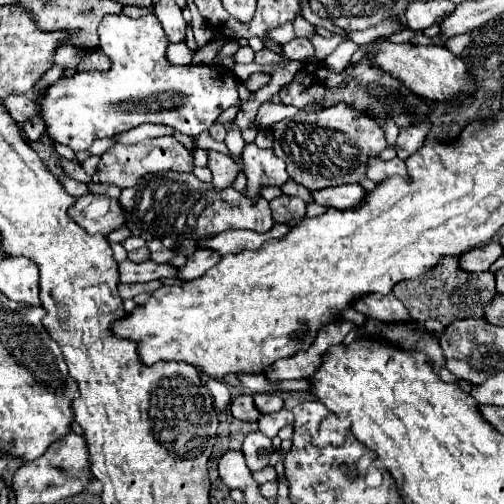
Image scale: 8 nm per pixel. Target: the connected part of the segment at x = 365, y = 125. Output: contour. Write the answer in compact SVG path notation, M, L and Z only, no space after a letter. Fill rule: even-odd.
M345 102L315 114L301 112L293 120L281 120L271 126L271 132L275 138L275 156L285 160L291 180L309 190L323 190L329 186L365 180L367 160L371 156L379 156L389 146L383 128L373 122L373 118L357 114L353 106L345 106Z

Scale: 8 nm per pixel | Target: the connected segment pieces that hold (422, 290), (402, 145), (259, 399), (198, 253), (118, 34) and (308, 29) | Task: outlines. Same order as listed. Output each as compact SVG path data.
M449 256L443 258L427 274L415 280L399 282L393 288L393 294L405 304L405 308L413 318L417 318L417 322L437 318L443 326L449 326L451 322L461 318L485 318L485 306L493 300L497 290L495 290L495 276L491 272L469 274L459 268L457 256Z
M421 122L421 126L413 126L409 130L401 130L399 138L397 138L397 144L395 144L397 156L401 160L407 160L411 154L415 154L423 146L429 130L431 130L431 122Z
M255 394L253 400L255 400L255 406L259 406L259 410L263 410L263 414L265 412L277 412L285 406L283 398L279 398L275 394Z
M197 248L191 256L187 256L187 264L179 268L177 278L183 282L195 280L199 276L203 276L209 268L213 268L215 264L219 264L221 254L213 252L213 250L205 250L205 248Z
M109 14L99 24L100 49L113 60L109 72L75 72L73 76L61 76L57 82L49 84L41 96L35 98L39 116L45 122L45 134L51 142L65 144L73 152L87 150L95 138L109 138L145 122L171 126L187 136L199 136L205 132L217 116L229 106L237 104L237 80L233 72L223 66L175 66L165 58L165 48L169 40L165 38L157 18L153 14L141 18L129 18L123 14Z
M298 16L294 22L294 31L296 37L305 37L307 38L310 35L316 33L316 28L311 25L303 16Z

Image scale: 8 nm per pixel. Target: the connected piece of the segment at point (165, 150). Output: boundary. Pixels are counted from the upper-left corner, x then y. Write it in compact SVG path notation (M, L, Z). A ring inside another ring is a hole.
M161 136L161 138L143 140L135 146L125 146L117 142L113 148L109 148L101 156L97 174L103 184L115 184L119 188L129 188L129 186L135 186L135 182L149 172L167 172L167 170L193 172L193 168L195 168L193 152L187 150L181 142L177 142L173 136Z

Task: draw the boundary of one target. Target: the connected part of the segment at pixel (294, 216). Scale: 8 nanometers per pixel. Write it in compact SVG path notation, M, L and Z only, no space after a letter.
M281 194L269 202L269 208L273 212L273 220L279 224L295 226L297 222L301 222L305 218L305 202L297 196Z

